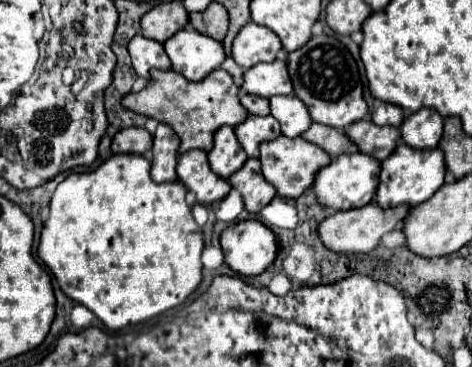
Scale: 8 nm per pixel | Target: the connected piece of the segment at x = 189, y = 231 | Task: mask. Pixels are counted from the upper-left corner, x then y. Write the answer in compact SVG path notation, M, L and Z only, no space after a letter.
M112 155L98 169L94 169L90 173L72 173L56 187L56 191L52 195L52 201L50 201L50 215L48 215L48 219L44 223L44 229L42 229L42 235L40 235L38 257L52 271L52 275L56 277L56 281L58 281L58 285L60 285L60 289L66 297L70 297L72 301L88 307L104 323L104 327L108 331L118 331L118 329L124 329L128 325L144 323L144 321L164 313L164 311L184 303L186 297L198 287L198 283L202 279L202 263L200 263L202 247L204 247L202 231L194 223L192 213L190 213L190 205L186 203L186 187L180 185L178 181L154 183L152 177L150 177L150 163L142 155Z

